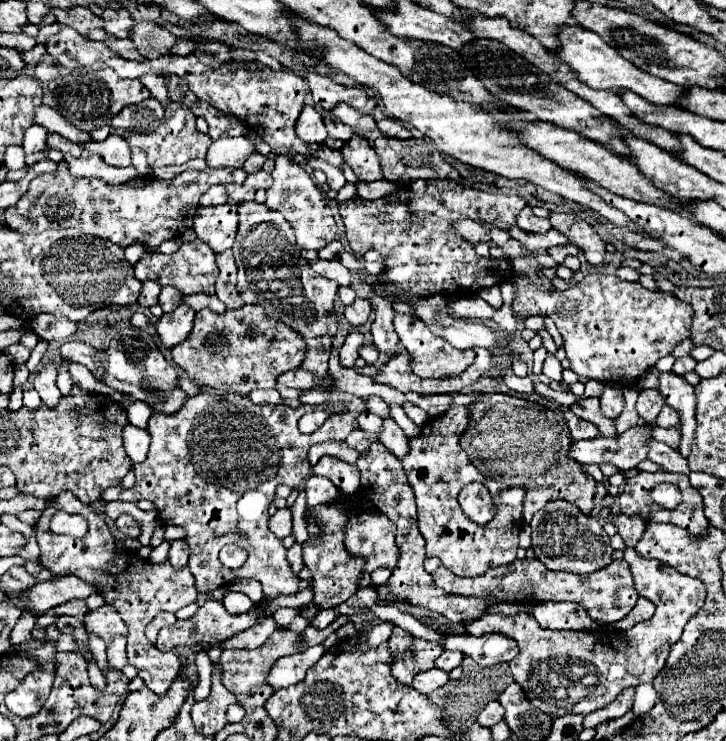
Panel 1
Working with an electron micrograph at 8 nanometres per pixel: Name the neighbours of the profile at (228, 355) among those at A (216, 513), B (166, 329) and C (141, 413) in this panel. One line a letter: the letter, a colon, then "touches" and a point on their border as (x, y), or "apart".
A: touches (225, 392)
B: touches (188, 334)
C: apart

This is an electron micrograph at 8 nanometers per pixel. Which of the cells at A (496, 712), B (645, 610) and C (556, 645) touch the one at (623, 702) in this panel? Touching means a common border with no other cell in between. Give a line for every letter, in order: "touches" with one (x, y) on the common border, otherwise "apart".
A: apart
B: apart
C: touches (611, 701)

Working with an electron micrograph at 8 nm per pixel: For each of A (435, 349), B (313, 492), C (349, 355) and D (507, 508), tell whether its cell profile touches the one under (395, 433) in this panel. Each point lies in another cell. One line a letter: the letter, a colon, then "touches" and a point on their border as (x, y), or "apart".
A: apart
B: apart
C: apart
D: touches (409, 449)

